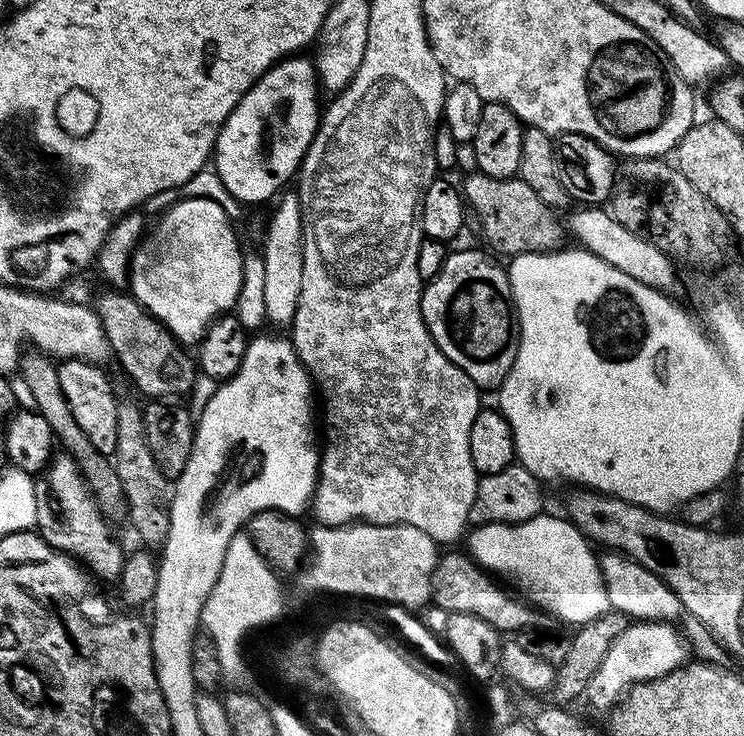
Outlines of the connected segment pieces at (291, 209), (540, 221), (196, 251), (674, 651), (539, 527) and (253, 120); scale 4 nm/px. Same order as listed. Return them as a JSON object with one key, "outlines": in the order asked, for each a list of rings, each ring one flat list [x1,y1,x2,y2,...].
{"outlines":[[[285,191,275,201,276,210,268,222,268,234,264,238,264,248,262,247,266,266,266,321,269,325,291,325,295,318,295,311,298,310,298,298,302,287,303,214,300,205,301,197,297,193,295,196,294,193,287,192]],[[482,171,469,172,463,177,462,195,467,207,482,218,482,240,493,253,504,258,521,256,527,252,558,252,565,247,566,224,548,207,526,182,518,178,499,180]],[[189,196,180,198,173,208,164,212,164,217,156,224,156,229,143,237,142,243,132,255,130,273,130,294,137,302,164,324,175,340,185,346,199,345,204,331,221,314,235,309,238,292,242,286,242,266,244,252,236,237,234,222,222,210,218,202,209,196]],[[659,620,629,623,628,629,618,634,618,638,610,646,606,658,602,658,602,666,598,666,594,678,590,678,586,700,596,708,611,710,620,703,633,684,657,680,680,668,689,659,690,648,681,629,679,632,672,627,676,626]],[[541,514,521,524,482,524,473,527,466,536,467,555,493,577,503,578,505,581,506,579,513,580,521,588,519,591,537,609,545,608,550,615,565,620,566,623,572,624,571,626,589,624,610,608,606,586,603,578,600,577,600,562,597,553,592,553,593,545,571,519,559,520,556,516,548,515]],[[296,54,275,64,234,106,218,134,214,167,222,186,241,205,271,201,285,187,283,184,299,173,310,142,316,137,322,89,315,63,304,58]]]}

